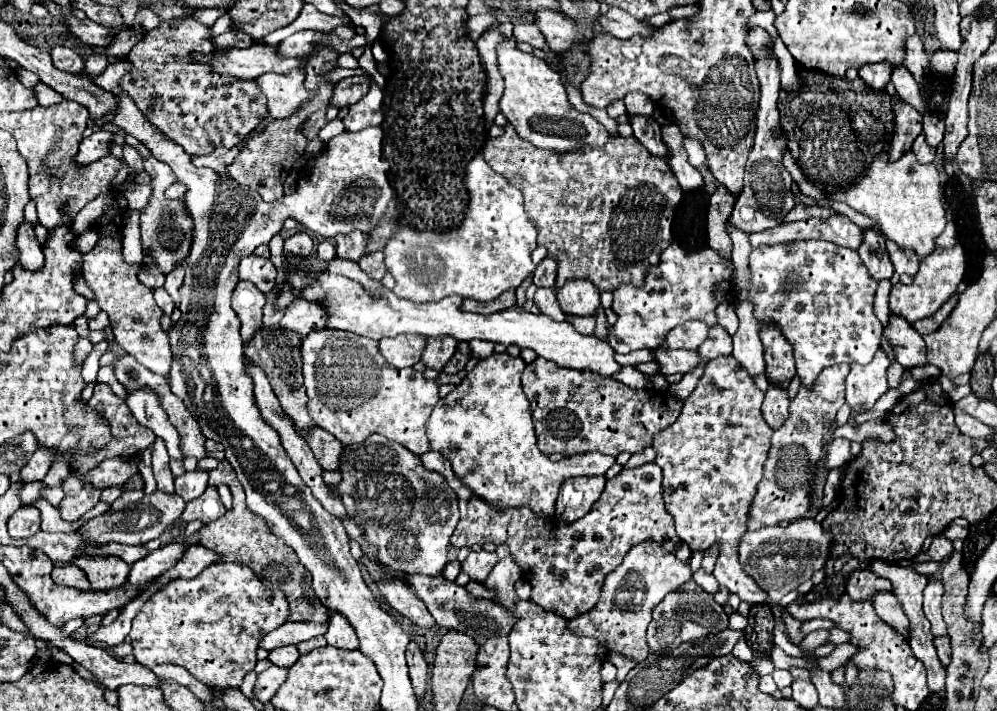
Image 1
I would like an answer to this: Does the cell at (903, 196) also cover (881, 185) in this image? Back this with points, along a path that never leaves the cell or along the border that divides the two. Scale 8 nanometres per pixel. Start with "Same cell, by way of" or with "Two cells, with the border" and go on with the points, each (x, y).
Same cell, by way of (892, 195)

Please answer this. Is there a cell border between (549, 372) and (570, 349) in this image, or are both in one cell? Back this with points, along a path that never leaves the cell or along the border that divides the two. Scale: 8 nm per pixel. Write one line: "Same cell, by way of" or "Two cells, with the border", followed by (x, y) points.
Two cells, with the border (539, 357), (555, 362), (559, 367), (564, 367), (565, 369), (591, 371), (591, 373), (601, 374), (601, 377), (612, 377)

